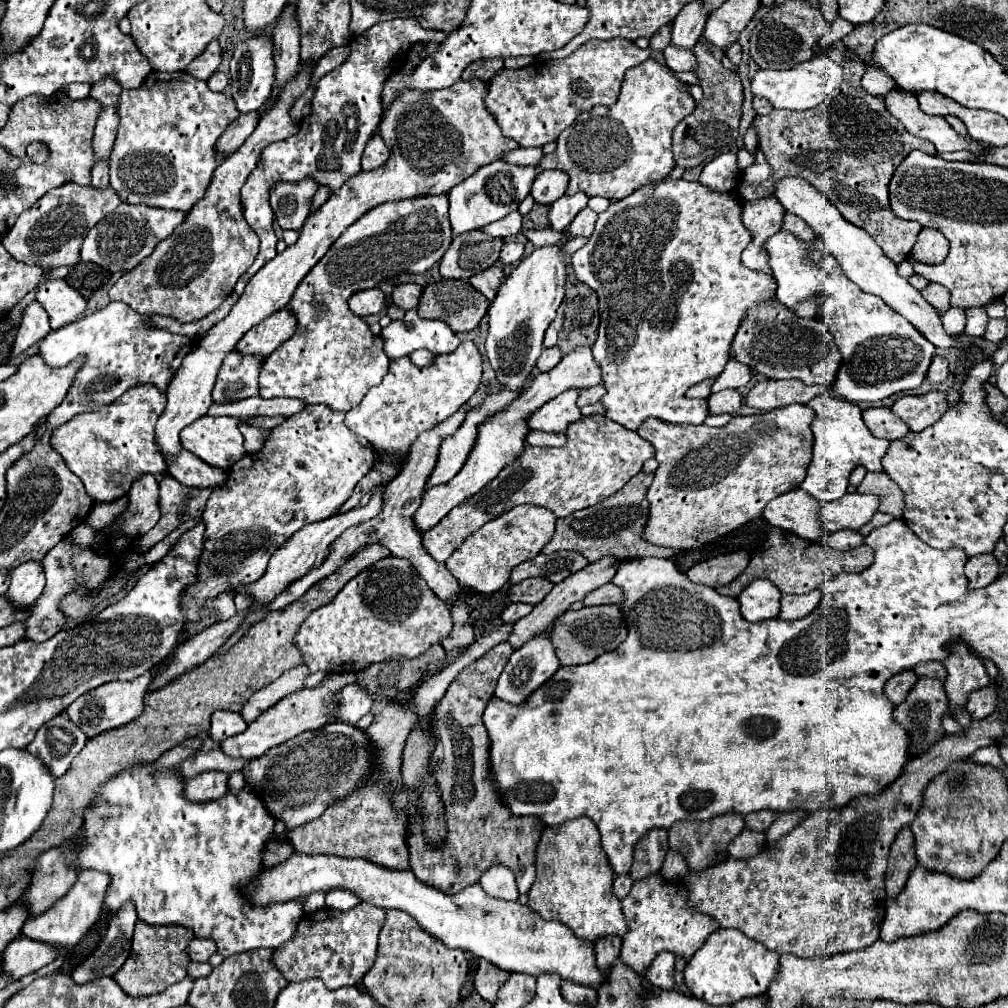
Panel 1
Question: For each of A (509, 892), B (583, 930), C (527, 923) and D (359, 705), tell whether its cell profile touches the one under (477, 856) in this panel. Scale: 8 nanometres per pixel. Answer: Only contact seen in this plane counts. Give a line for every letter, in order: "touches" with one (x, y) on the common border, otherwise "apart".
A: touches (508, 869)
B: touches (534, 860)
C: touches (436, 888)
D: apart

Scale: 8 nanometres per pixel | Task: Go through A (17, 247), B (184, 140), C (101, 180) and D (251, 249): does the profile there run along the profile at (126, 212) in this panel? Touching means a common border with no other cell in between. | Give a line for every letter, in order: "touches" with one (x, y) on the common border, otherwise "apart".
A: touches (93, 226)
B: touches (153, 206)
C: apart
D: touches (156, 244)

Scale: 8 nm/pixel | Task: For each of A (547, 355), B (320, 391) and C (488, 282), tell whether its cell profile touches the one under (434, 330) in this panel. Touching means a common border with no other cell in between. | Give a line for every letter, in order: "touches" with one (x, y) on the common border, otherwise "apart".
A: apart
B: touches (383, 347)
C: apart

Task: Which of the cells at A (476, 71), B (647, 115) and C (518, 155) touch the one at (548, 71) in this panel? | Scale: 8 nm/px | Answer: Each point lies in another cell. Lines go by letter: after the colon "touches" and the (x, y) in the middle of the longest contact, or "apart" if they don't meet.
A: touches (495, 75)
B: touches (602, 105)
C: touches (529, 147)

